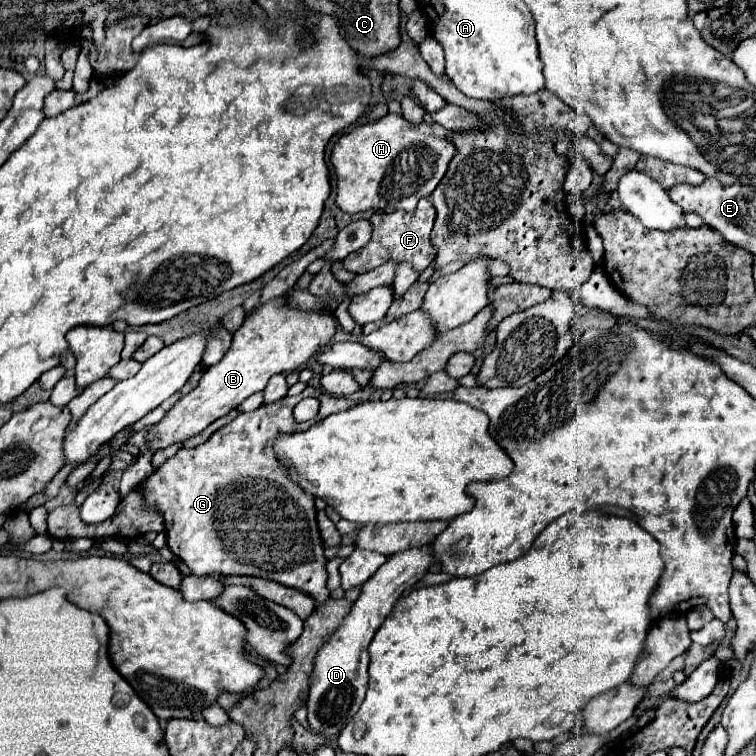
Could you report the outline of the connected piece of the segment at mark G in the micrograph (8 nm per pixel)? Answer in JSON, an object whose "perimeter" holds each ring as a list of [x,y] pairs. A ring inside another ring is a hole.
{"perimeter":[[[308,386],[298,396],[286,396],[278,402],[262,404],[254,412],[238,414],[238,418],[216,430],[204,444],[192,450],[180,450],[172,460],[168,460],[160,470],[156,470],[142,482],[146,504],[158,508],[164,516],[166,534],[170,534],[170,550],[192,570],[192,574],[258,576],[290,588],[298,588],[310,594],[316,602],[324,602],[330,596],[330,590],[326,588],[326,558],[324,544],[316,526],[314,498],[302,492],[292,480],[288,480],[284,466],[272,452],[272,444],[280,434],[300,432],[310,426],[310,420],[296,422],[292,414],[294,406],[308,396],[320,398],[320,412],[314,418],[316,422],[334,412],[348,410],[356,404],[354,400],[328,396],[326,392],[318,392],[316,388]]]}

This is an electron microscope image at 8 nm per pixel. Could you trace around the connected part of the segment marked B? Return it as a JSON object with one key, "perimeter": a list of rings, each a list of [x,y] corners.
{"perimeter":[[[280,296],[254,310],[252,316],[244,320],[244,324],[234,332],[232,346],[226,356],[216,366],[206,368],[198,386],[182,396],[174,408],[146,434],[148,448],[164,450],[176,442],[186,442],[188,438],[200,434],[214,420],[234,410],[250,394],[264,390],[274,374],[296,370],[332,340],[336,334],[336,322],[330,312],[300,312],[288,306],[288,298]]]}

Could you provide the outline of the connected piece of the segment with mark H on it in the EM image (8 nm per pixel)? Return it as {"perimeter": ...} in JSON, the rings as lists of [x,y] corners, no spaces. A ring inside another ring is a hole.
{"perimeter":[[[386,114],[376,122],[356,126],[354,130],[342,134],[340,140],[334,144],[330,156],[338,184],[336,206],[346,214],[358,214],[366,210],[394,212],[416,208],[420,198],[430,196],[434,192],[434,188],[446,174],[452,156],[456,154],[454,144],[446,136],[448,132],[438,124],[412,124],[398,114]]]}

